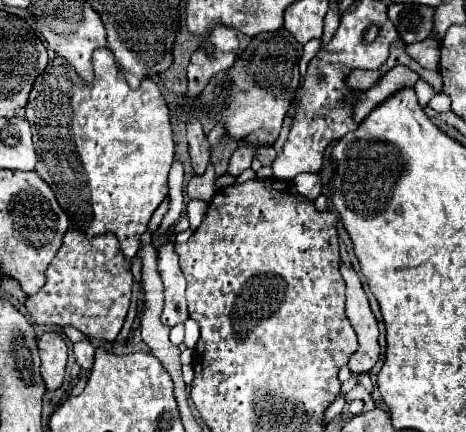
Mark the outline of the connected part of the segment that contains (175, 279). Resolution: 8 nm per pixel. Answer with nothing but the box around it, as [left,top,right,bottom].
[157,242,189,326]

